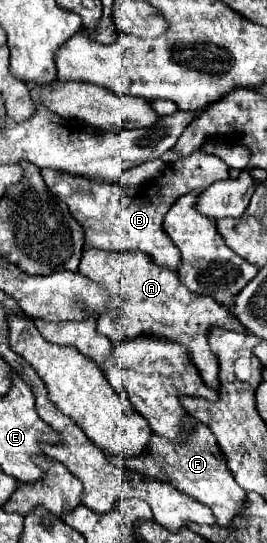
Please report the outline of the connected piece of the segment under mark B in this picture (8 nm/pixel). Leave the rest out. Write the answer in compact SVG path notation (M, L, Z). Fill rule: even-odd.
M200 148L172 164L166 164L162 176L154 180L154 184L94 184L92 180L66 176L64 172L54 170L42 170L42 176L48 184L48 190L66 202L70 214L84 228L84 250L96 248L106 252L144 252L154 260L154 264L168 270L178 270L181 255L164 232L164 216L180 196L192 190L206 190L216 180L226 180L228 170L230 168L218 156L208 154Z

